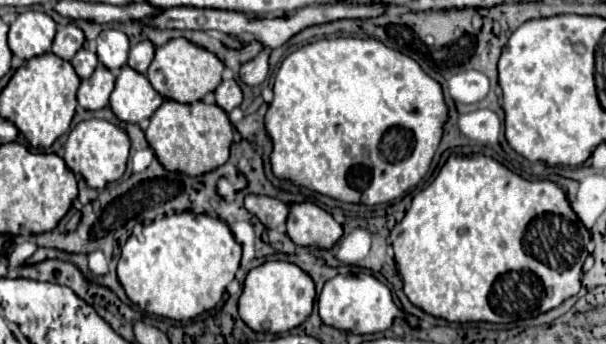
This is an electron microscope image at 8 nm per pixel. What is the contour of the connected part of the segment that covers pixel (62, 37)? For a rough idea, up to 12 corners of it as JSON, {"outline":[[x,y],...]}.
{"outline":[[71,22],[57,30],[51,52],[71,60],[85,32]]}

